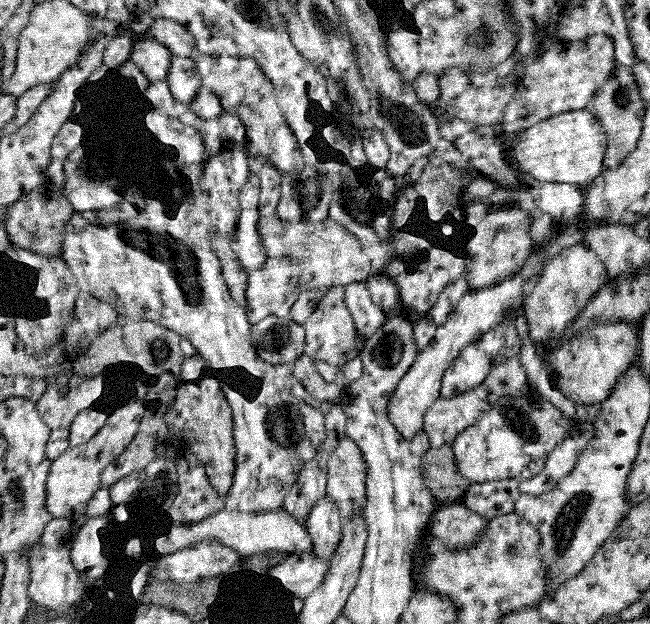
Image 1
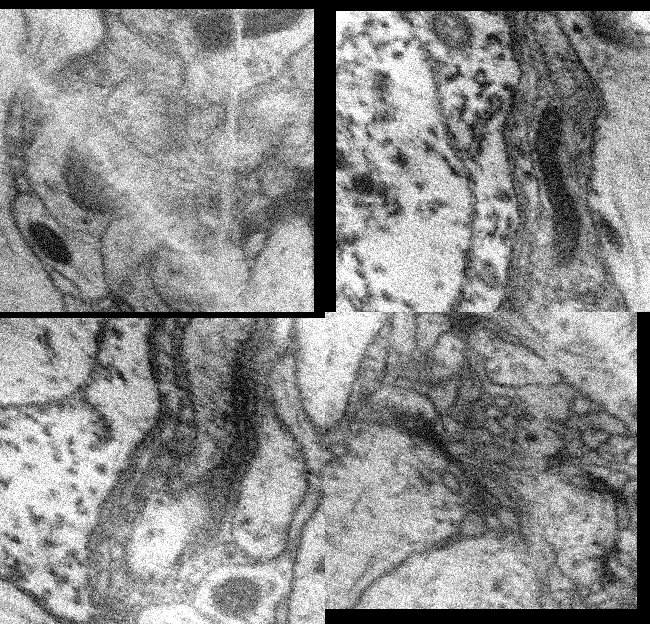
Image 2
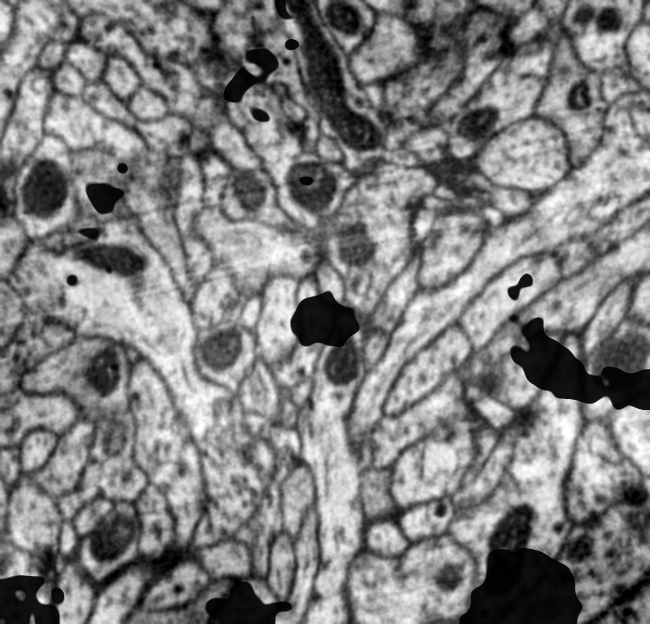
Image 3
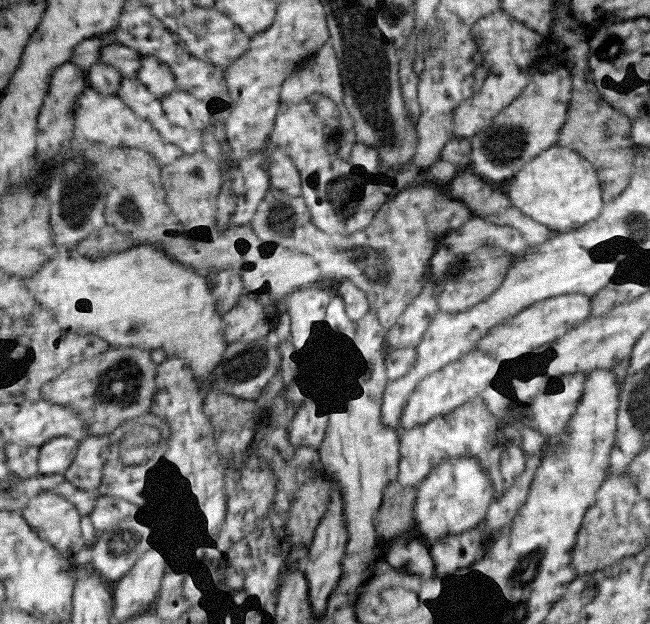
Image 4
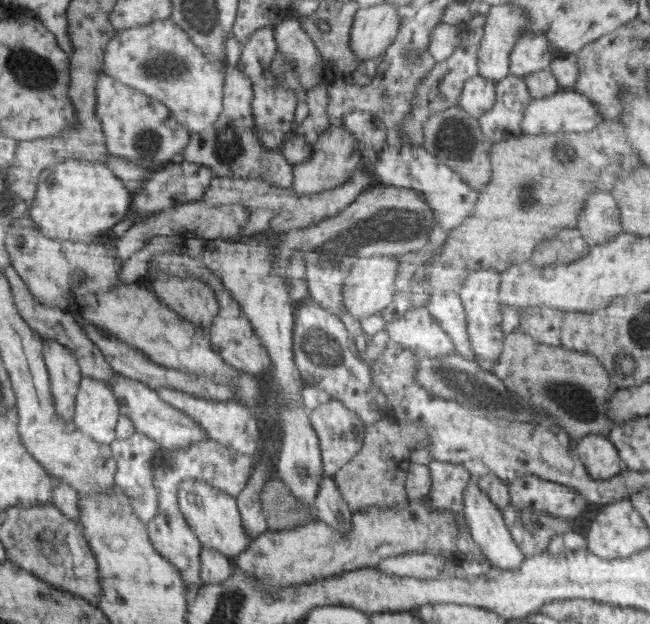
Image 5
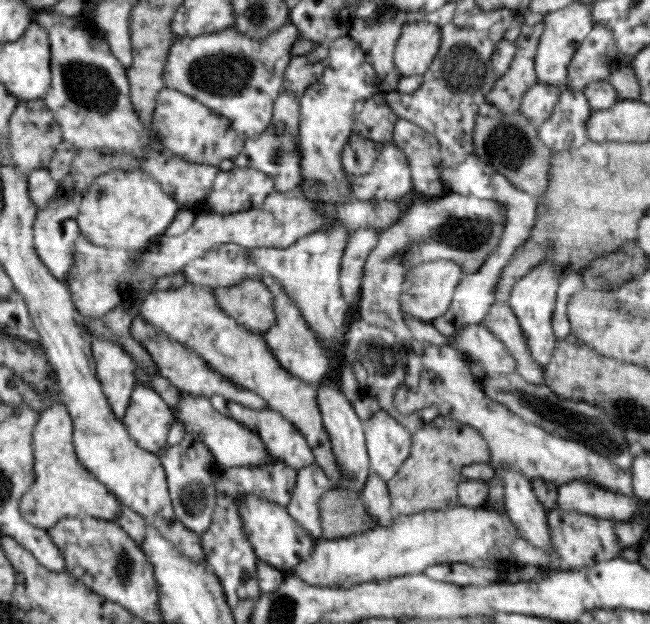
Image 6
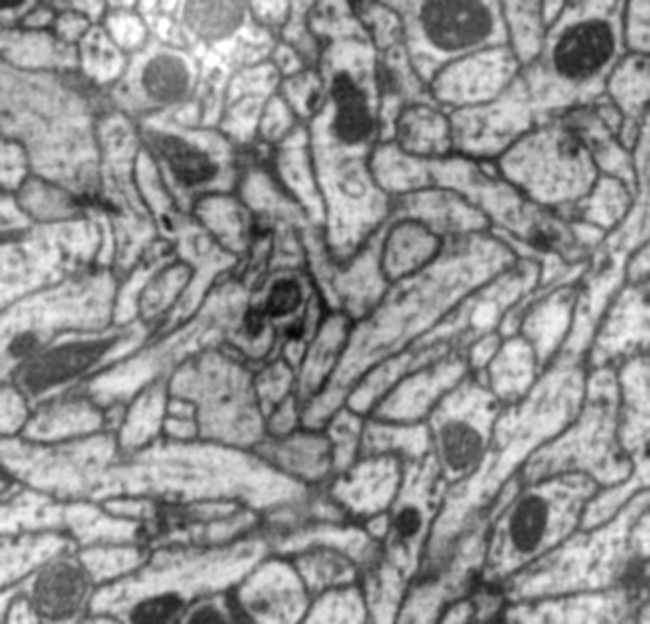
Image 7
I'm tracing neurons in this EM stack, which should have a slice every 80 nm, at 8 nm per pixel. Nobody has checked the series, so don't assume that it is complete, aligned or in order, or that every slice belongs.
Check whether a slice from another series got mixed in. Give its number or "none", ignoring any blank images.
2

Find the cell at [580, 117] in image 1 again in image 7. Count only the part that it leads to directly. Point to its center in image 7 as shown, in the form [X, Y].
[552, 168]

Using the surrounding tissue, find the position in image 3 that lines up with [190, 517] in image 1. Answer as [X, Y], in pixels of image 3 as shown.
[159, 550]

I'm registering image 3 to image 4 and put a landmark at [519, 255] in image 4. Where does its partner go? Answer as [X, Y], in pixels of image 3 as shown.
[493, 220]

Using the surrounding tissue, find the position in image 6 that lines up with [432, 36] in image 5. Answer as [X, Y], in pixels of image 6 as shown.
[487, 46]

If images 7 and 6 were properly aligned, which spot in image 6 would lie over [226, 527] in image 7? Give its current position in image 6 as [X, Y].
[425, 589]

